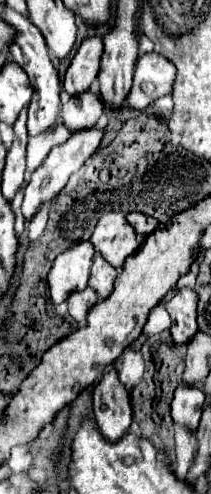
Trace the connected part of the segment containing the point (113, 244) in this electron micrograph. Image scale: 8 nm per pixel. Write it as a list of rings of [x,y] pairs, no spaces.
[[[122,212],[104,214],[98,220],[90,242],[94,244],[96,252],[118,270],[122,268],[124,260],[138,248],[136,232],[134,228],[130,228]]]

